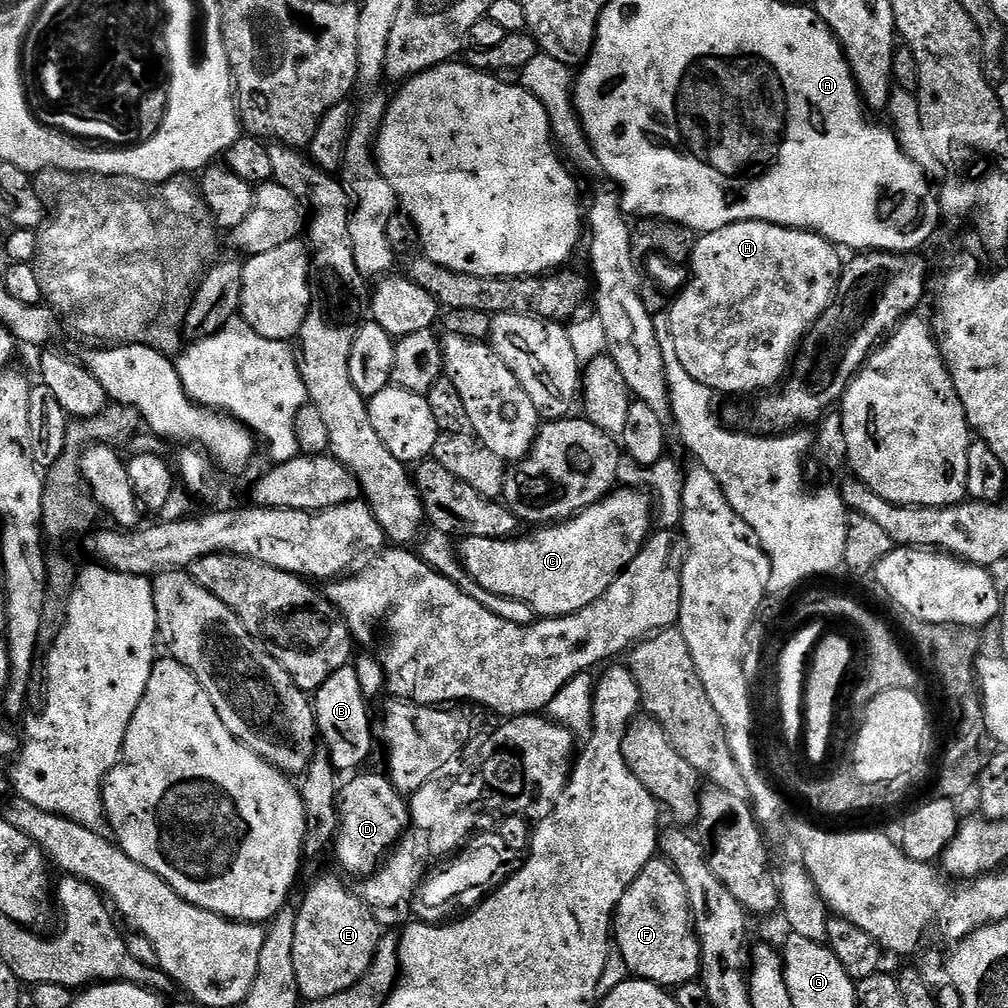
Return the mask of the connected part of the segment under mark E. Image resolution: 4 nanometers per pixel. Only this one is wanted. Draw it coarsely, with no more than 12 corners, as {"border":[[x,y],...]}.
{"border":[[336,876],[299,901],[305,1001],[354,986],[380,945],[374,914]]}

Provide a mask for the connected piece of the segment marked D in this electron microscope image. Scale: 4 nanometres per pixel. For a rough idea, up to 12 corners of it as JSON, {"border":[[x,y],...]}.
{"border":[[387,775],[338,792],[336,860],[372,875],[400,842],[410,804]]}

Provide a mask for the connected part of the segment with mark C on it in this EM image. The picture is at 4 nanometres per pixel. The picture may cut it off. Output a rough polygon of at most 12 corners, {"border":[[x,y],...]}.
{"border":[[620,486],[569,520],[463,537],[482,590],[569,616],[634,562],[654,500]]}

